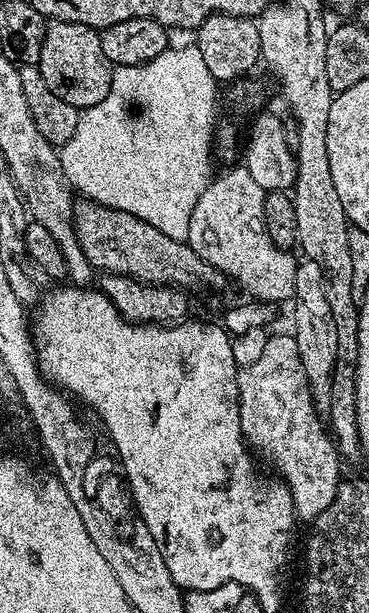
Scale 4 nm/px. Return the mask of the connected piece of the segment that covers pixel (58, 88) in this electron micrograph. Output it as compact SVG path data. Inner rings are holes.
M49 20L45 26L43 50L39 54L36 68L43 76L43 81L56 98L69 103L78 110L84 110L103 102L111 90L111 78L115 65L103 54L101 32L79 22Z

